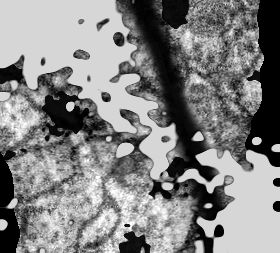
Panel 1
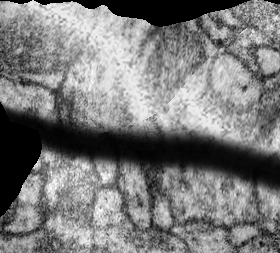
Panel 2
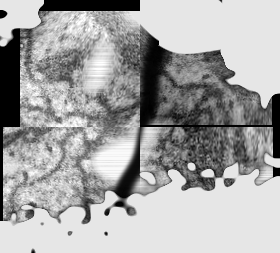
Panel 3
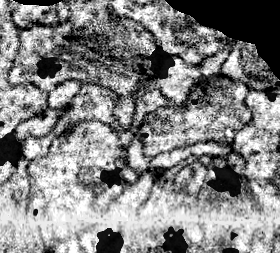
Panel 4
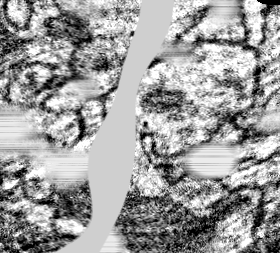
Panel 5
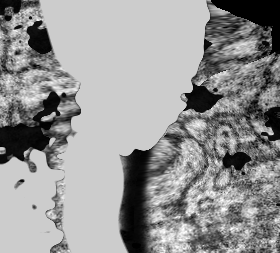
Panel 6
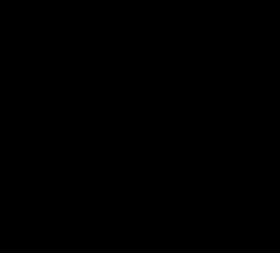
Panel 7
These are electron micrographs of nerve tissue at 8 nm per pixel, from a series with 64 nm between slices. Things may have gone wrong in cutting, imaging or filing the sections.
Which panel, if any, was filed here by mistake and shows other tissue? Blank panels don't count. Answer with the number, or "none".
none

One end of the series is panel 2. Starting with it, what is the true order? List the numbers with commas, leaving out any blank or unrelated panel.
2, 4, 6, 5, 3, 1

